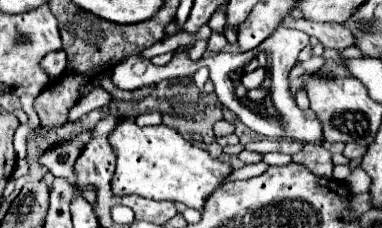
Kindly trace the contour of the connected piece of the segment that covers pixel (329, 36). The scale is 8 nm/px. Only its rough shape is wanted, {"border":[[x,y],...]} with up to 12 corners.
{"border":[[286,16],[282,26],[314,36],[324,48],[352,46],[352,34],[342,24],[310,22]]}

